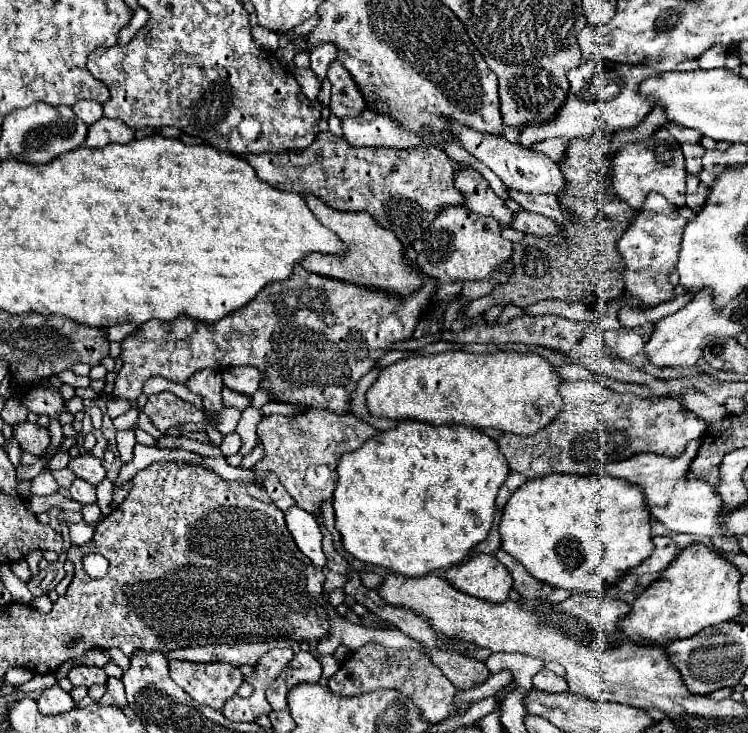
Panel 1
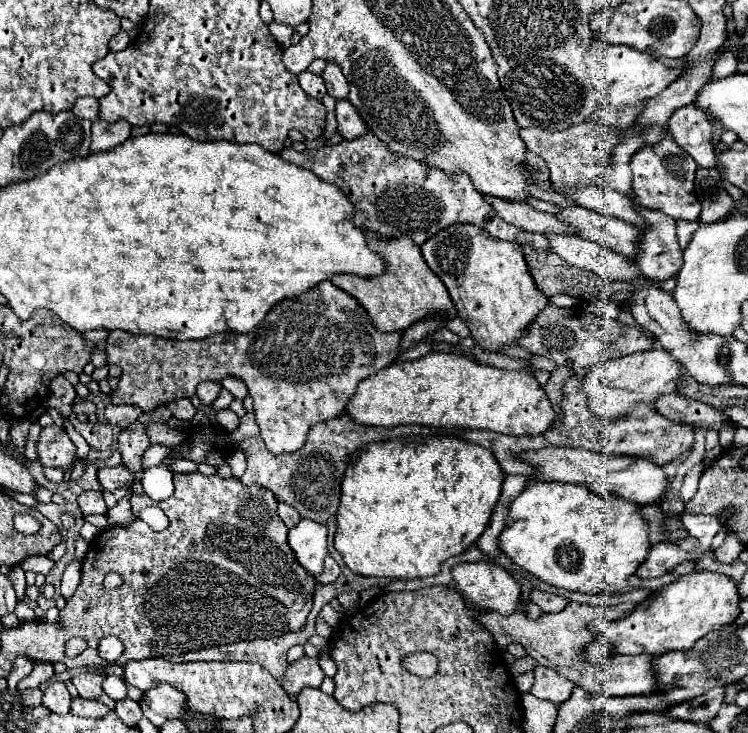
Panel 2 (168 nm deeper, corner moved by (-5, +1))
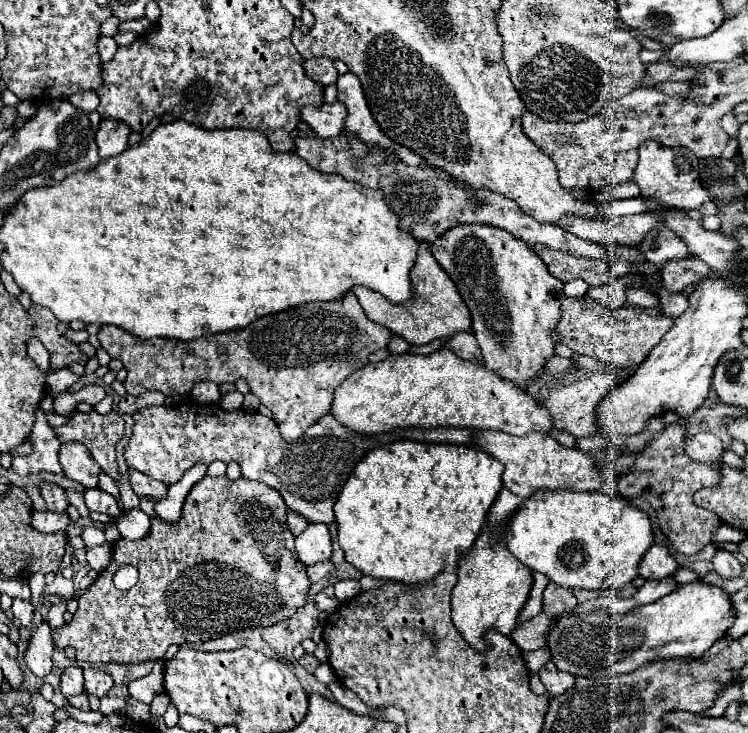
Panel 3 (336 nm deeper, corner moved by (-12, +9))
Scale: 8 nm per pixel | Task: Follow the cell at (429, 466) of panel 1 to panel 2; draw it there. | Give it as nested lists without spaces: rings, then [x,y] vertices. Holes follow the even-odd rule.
[[[411,437],[411,439],[401,439],[401,441],[381,441],[381,443],[369,443],[357,457],[351,457],[343,483],[341,483],[341,499],[339,499],[339,511],[335,515],[337,519],[337,533],[335,533],[335,549],[341,553],[345,565],[363,577],[387,577],[387,579],[421,579],[427,575],[437,575],[439,567],[445,559],[455,557],[465,553],[471,543],[475,543],[485,527],[489,525],[493,507],[501,495],[501,483],[503,475],[501,469],[489,453],[489,449],[481,449],[479,445],[473,445],[469,441],[453,439],[453,437]]]

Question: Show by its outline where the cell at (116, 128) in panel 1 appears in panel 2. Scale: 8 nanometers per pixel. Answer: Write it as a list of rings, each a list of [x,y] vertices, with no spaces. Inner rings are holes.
[[[119,119],[117,123],[107,121],[95,121],[93,123],[93,139],[91,139],[91,151],[111,151],[113,147],[121,145],[131,135],[131,125],[125,119]]]

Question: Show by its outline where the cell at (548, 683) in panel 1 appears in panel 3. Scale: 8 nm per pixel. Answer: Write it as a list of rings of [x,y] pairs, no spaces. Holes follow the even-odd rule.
[[[548,661],[548,663],[538,671],[538,675],[540,675],[542,685],[546,687],[546,691],[548,691],[552,697],[562,695],[564,691],[572,689],[572,685],[576,683],[574,675],[560,671],[560,669],[554,665],[554,661]]]

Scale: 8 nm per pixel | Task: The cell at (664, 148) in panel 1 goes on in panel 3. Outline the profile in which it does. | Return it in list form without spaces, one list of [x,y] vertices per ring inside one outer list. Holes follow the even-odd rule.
[[[644,141],[638,149],[638,165],[634,171],[634,183],[640,187],[640,195],[654,197],[668,207],[696,209],[702,215],[716,215],[718,207],[706,195],[698,177],[698,159],[686,147],[664,147],[656,141]]]

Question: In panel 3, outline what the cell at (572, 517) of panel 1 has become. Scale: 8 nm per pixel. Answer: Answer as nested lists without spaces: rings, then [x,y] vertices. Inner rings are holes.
[[[540,489],[514,511],[506,525],[508,551],[532,571],[540,571],[556,585],[568,589],[622,589],[638,575],[638,563],[652,543],[652,523],[644,511],[626,499],[572,489]]]

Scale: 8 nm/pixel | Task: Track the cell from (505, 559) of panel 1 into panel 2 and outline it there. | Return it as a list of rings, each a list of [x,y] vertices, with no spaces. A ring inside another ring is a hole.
[[[541,589],[531,591],[531,601],[535,605],[539,605],[543,613],[559,613],[561,609],[565,609],[569,605],[569,601],[563,595],[541,591]]]

